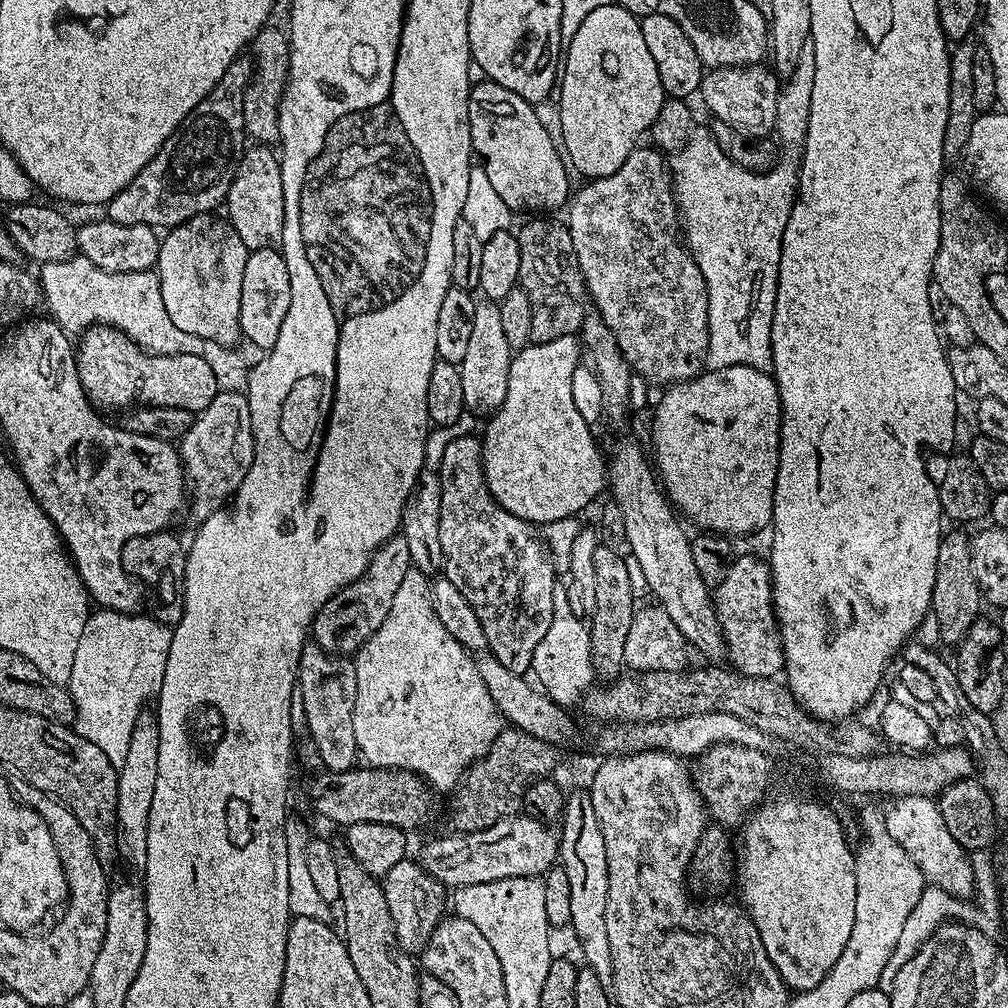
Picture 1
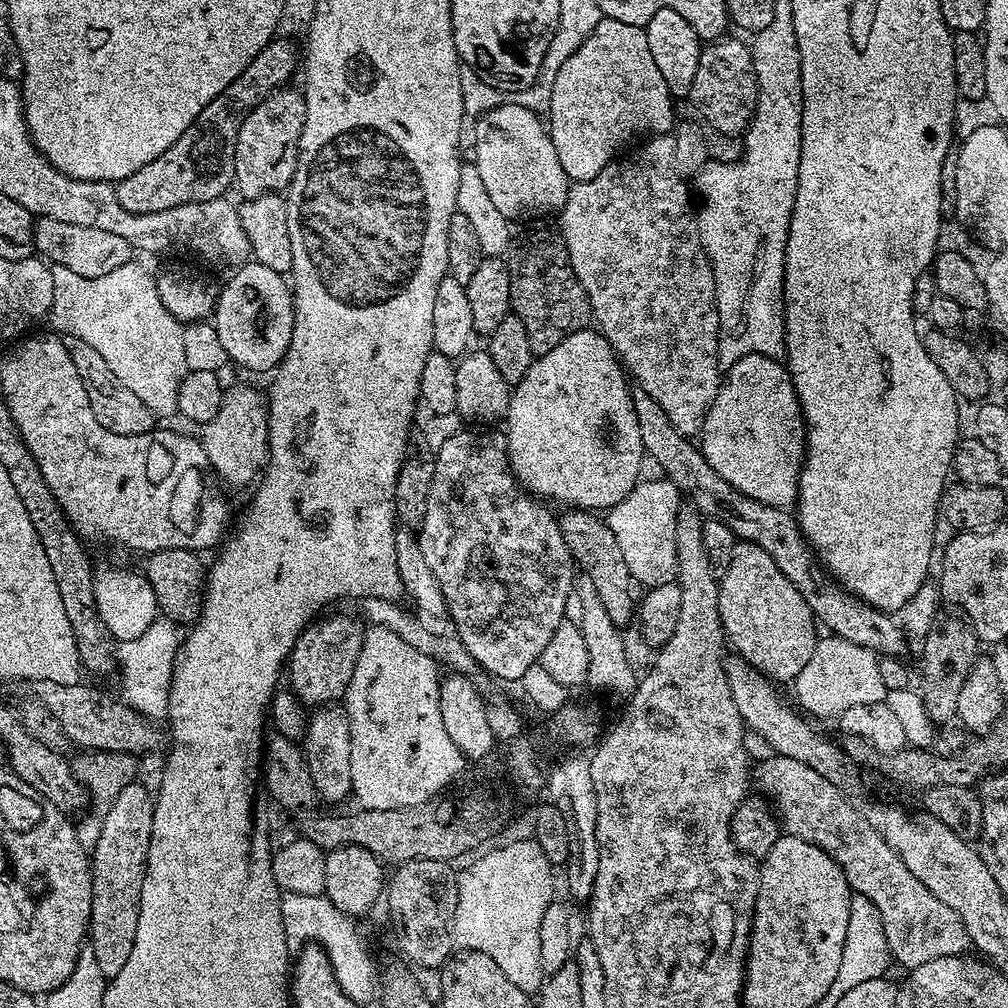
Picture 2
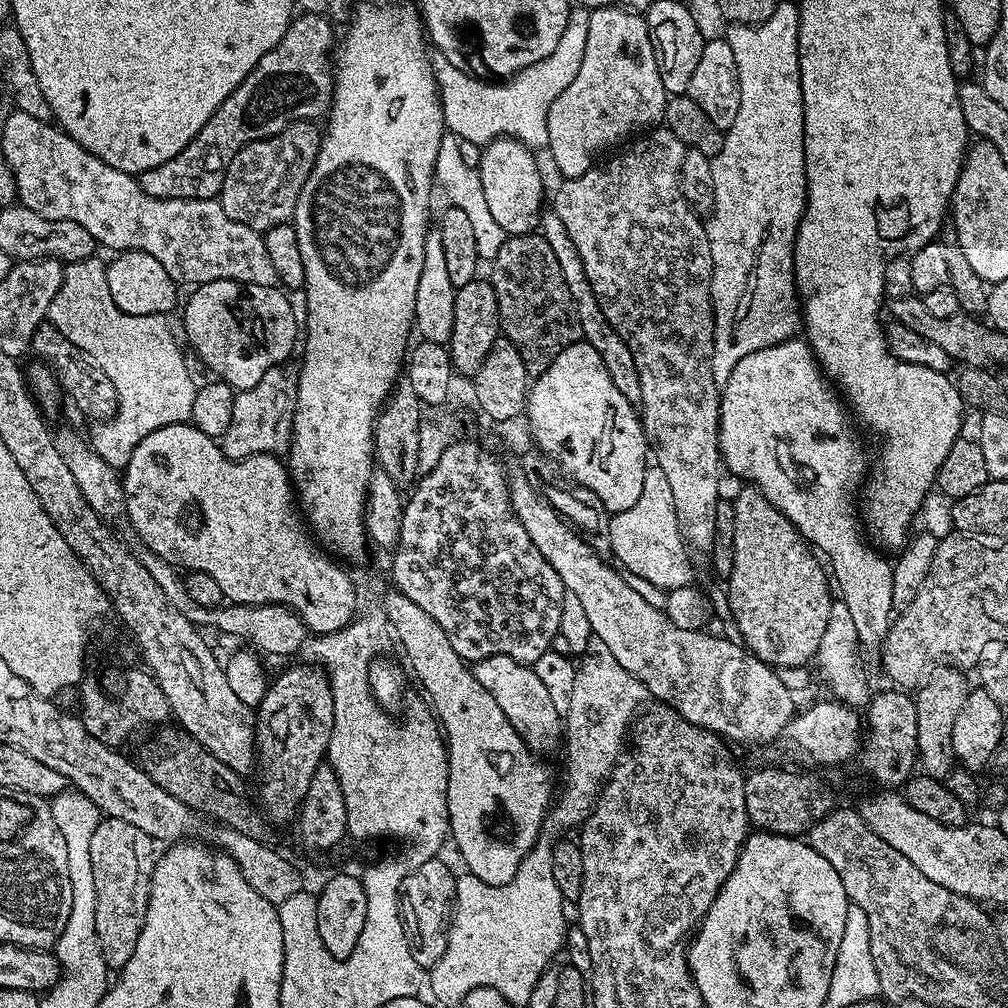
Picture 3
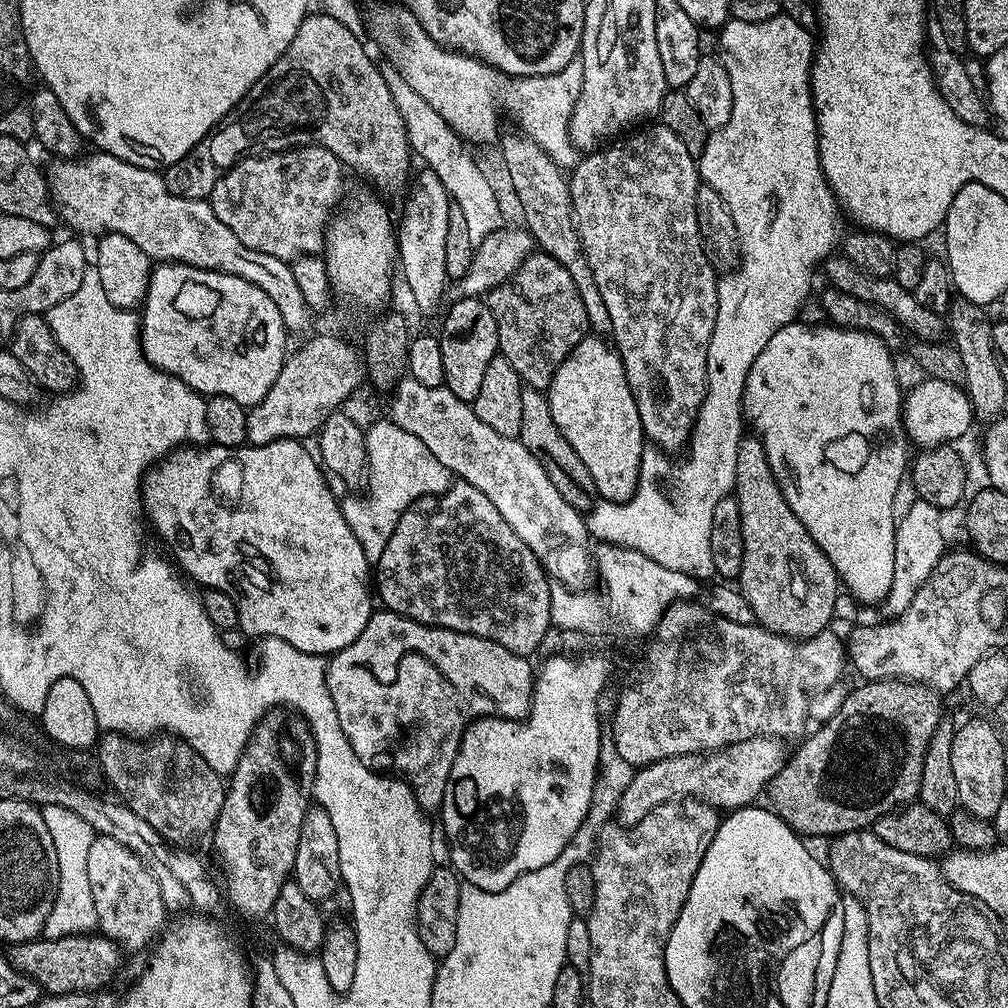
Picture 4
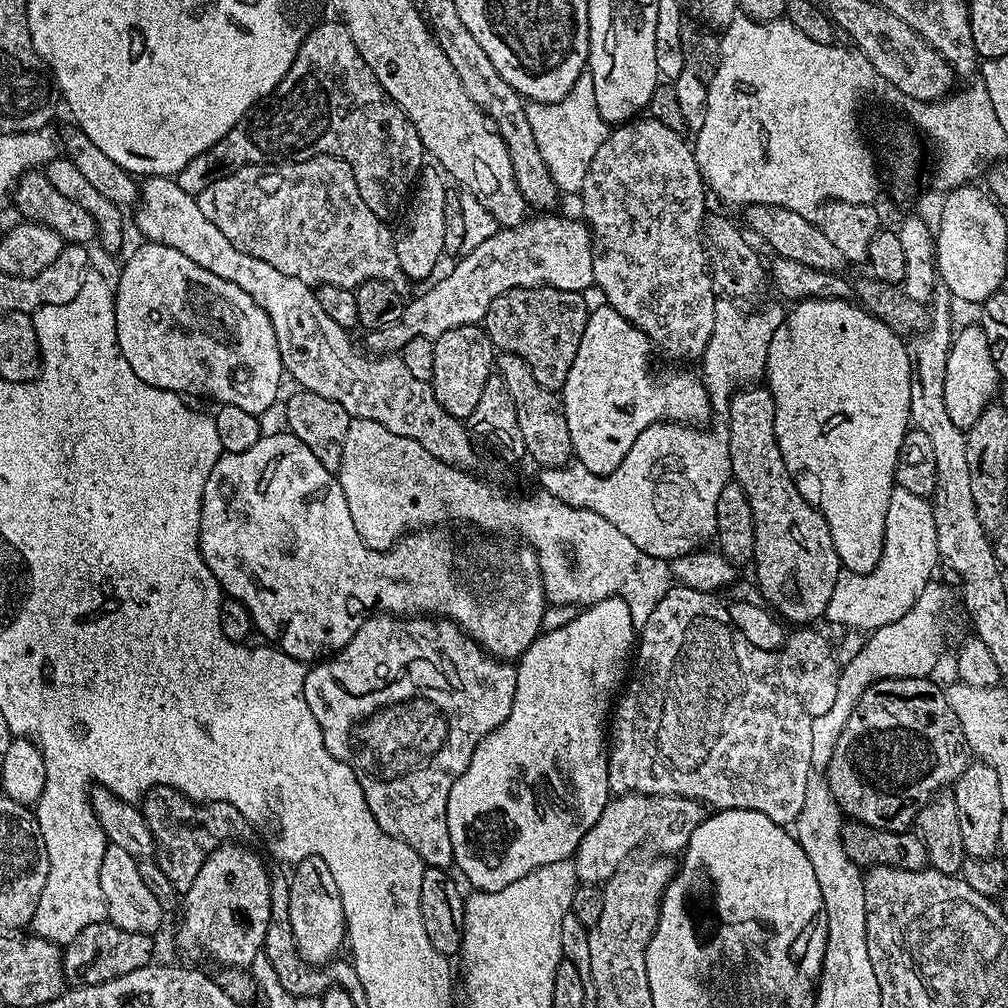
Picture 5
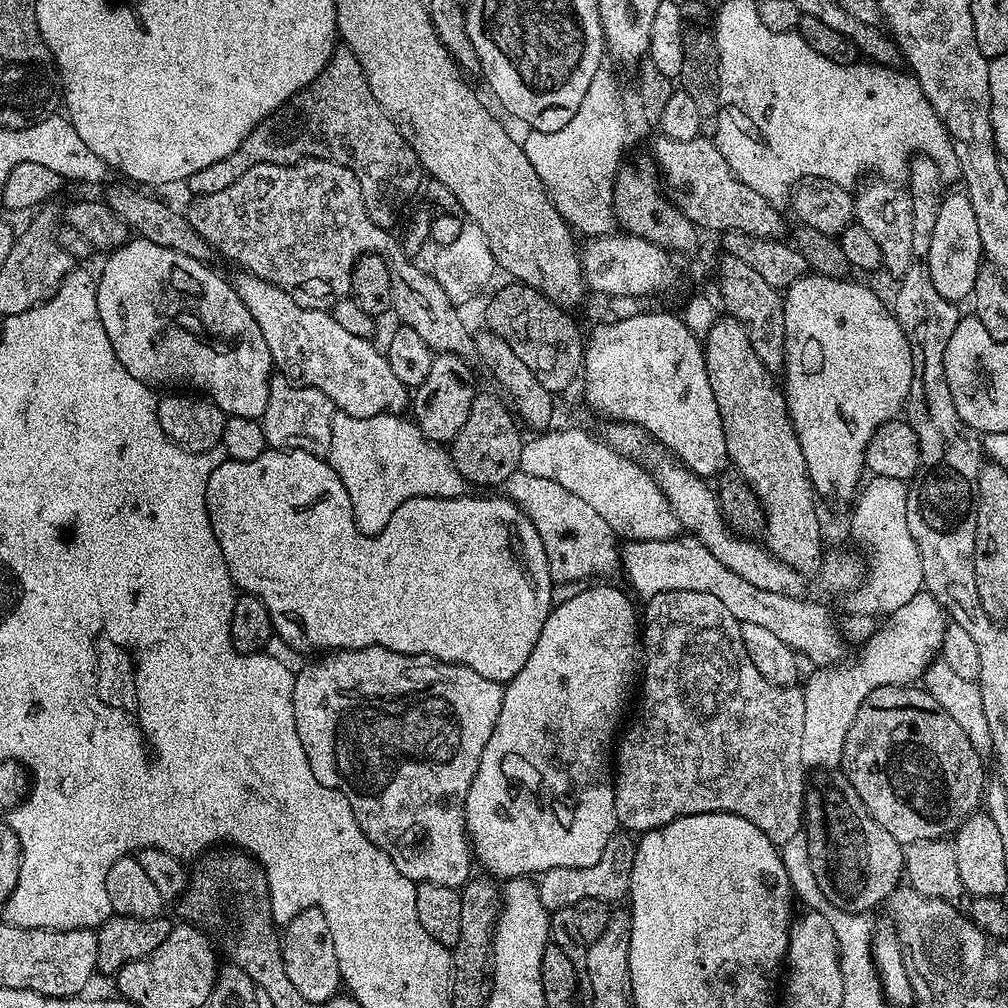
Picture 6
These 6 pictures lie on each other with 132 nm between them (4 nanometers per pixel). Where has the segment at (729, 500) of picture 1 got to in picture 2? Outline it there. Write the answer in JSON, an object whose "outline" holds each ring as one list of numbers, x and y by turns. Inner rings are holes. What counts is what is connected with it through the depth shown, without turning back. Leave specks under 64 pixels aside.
{"outline":[[750,354,727,369,718,394,704,416,698,447,706,462,746,498,791,509,800,495,806,425,792,376,779,359]]}

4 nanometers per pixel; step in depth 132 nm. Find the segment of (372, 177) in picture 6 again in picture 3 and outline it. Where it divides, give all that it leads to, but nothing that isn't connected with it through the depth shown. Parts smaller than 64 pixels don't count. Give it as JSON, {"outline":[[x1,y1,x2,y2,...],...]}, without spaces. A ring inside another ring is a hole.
{"outline":[[304,12,288,25,286,34,250,70,250,74,214,110,214,114,198,130,198,134,170,162,139,173,142,190,150,198,163,200,211,200,219,197,226,170,245,144,250,140,267,140,296,120,313,122,327,117,332,106,334,75,334,40,332,24,327,15]]}

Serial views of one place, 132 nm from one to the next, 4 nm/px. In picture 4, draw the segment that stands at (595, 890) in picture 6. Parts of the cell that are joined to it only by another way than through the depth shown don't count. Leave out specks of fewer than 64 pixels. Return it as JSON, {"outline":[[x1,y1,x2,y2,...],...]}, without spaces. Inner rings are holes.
{"outline":[[752,736,726,748,705,752,691,752,685,756,671,756,645,764,633,774,633,780,622,794,615,810,619,823,624,826,637,824,651,808,659,804,695,798,711,804,717,810,735,810,757,803,769,782,779,774,781,741,775,736]]}

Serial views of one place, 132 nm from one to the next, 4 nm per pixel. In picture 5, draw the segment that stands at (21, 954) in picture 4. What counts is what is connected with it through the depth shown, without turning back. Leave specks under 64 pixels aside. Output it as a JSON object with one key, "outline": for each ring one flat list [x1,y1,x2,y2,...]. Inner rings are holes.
{"outline":[[111,922,86,926,86,930,82,930,82,934,78,934,78,938,63,949,64,979,69,985,79,986,122,978,122,974,130,974,130,970,153,963,152,940,153,937,147,932,122,930]]}

